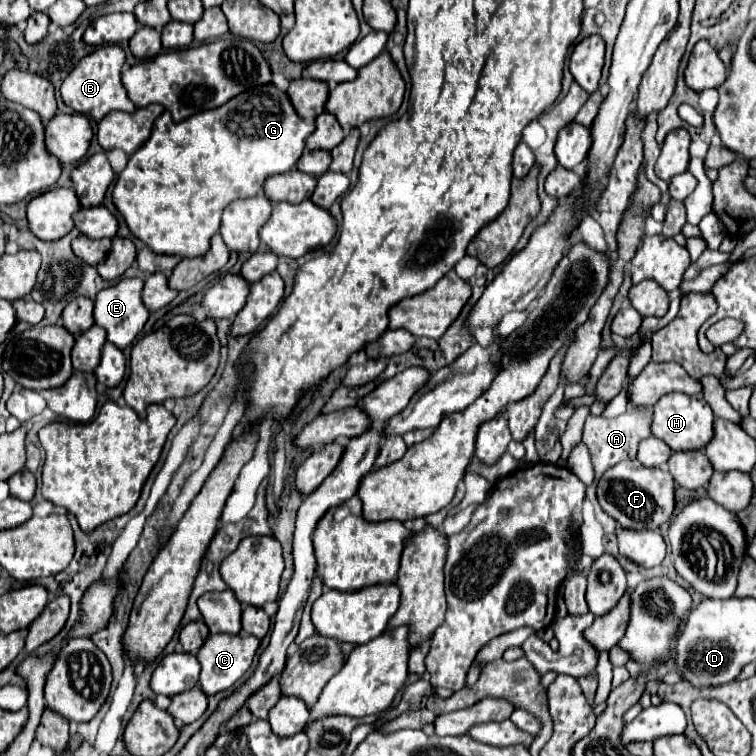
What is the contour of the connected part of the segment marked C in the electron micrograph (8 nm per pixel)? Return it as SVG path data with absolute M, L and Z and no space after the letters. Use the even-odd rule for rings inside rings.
M215 634L209 636L207 642L197 652L197 658L201 662L201 680L199 686L207 696L213 696L217 692L229 690L251 666L253 656L259 648L259 640L255 636L233 636L233 634Z

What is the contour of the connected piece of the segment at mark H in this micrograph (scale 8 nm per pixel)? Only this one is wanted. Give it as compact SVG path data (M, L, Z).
M671 392L669 396L661 396L653 406L653 422L651 432L655 438L663 440L673 452L677 450L701 450L713 438L713 412L703 398L687 396L681 392Z

